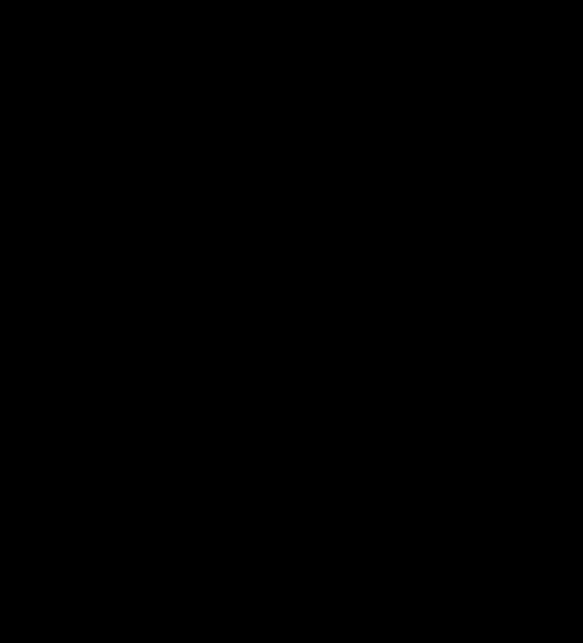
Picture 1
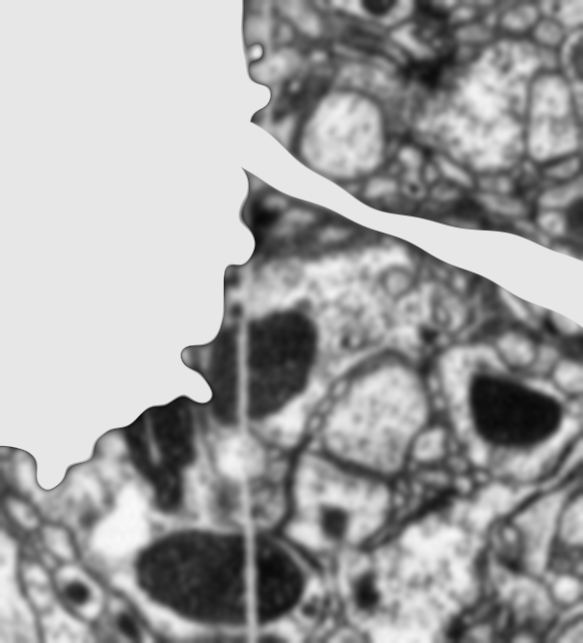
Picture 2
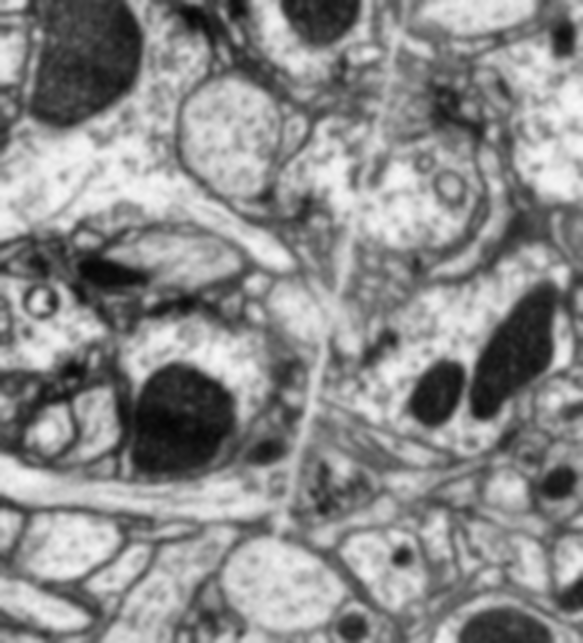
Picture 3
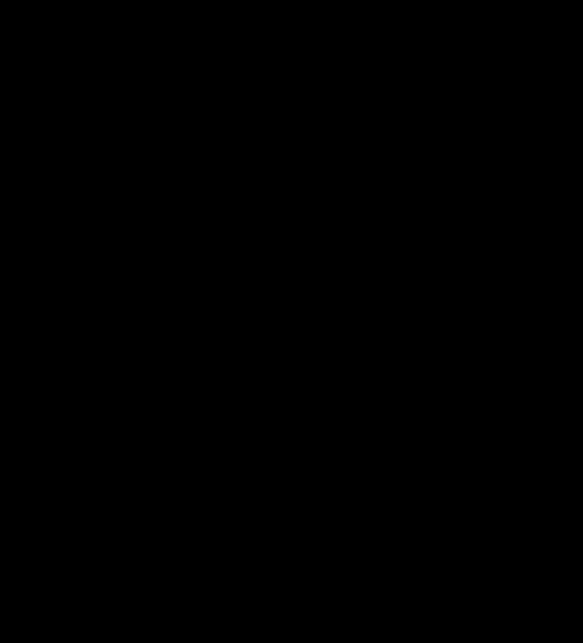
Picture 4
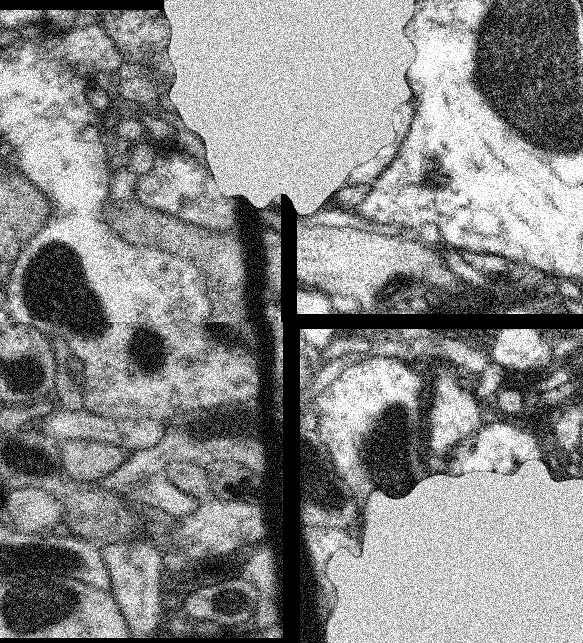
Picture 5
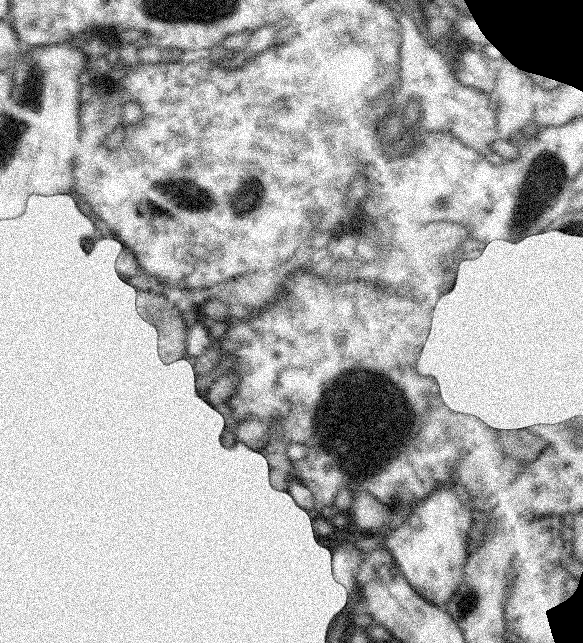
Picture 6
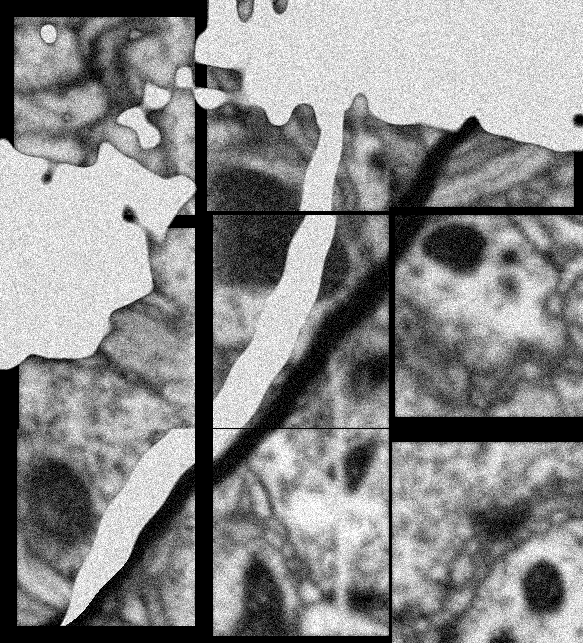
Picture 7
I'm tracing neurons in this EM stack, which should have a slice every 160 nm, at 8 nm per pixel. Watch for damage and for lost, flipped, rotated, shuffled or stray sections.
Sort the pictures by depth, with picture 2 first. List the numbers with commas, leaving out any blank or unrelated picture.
2, 6, 7, 3, 5

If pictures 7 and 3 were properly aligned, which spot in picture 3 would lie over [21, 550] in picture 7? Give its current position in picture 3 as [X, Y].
[65, 10]

